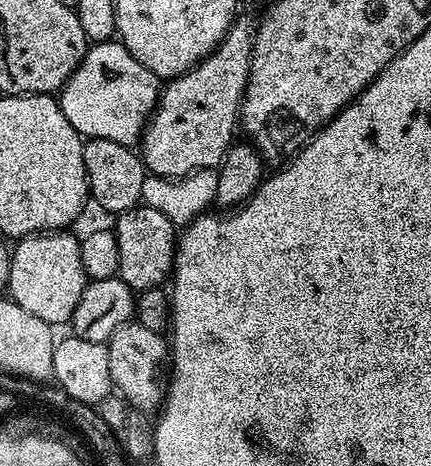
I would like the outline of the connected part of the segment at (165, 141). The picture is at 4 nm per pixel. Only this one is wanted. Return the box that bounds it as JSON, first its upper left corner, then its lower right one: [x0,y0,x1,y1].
[139,17,255,178]

